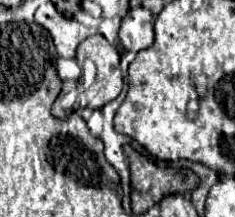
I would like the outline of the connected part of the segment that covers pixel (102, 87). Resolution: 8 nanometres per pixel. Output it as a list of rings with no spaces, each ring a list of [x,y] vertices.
[[[94,34],[88,40],[84,40],[84,44],[80,44],[76,52],[78,62],[84,62],[86,58],[90,58],[96,64],[98,74],[96,74],[96,82],[90,88],[80,90],[76,106],[102,108],[122,92],[124,80],[118,62],[120,56],[118,50],[112,44],[108,44],[108,40],[104,40],[104,36]]]

